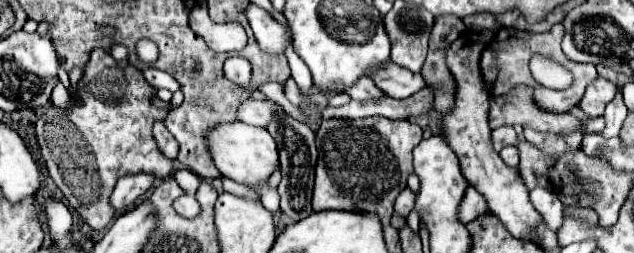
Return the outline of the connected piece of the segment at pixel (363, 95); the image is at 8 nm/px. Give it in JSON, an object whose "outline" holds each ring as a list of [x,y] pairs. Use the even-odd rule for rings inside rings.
{"outline":[[[368,77],[358,79],[358,83],[354,83],[354,87],[348,87],[344,93],[348,93],[352,99],[358,99],[358,101],[378,99],[378,97],[382,97],[382,95],[384,95],[378,87],[374,87],[372,79],[368,79]]]}

